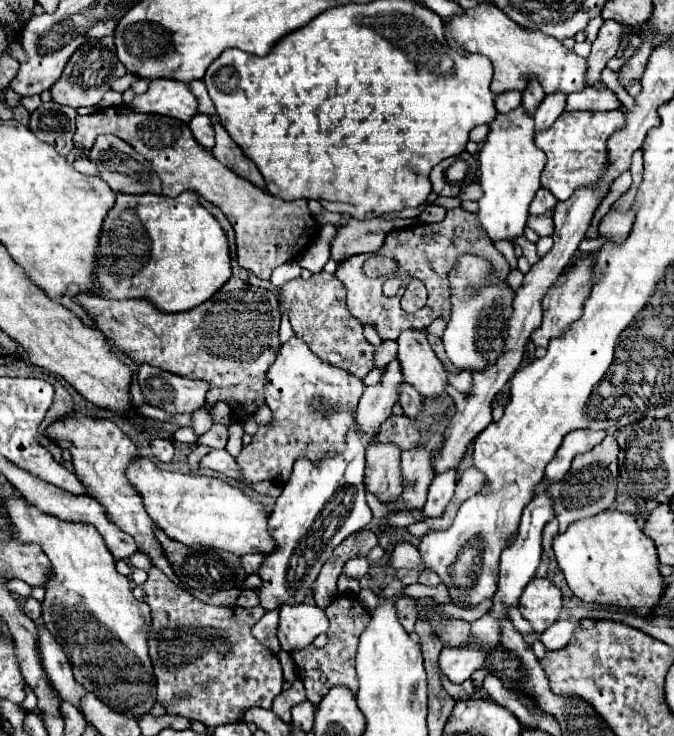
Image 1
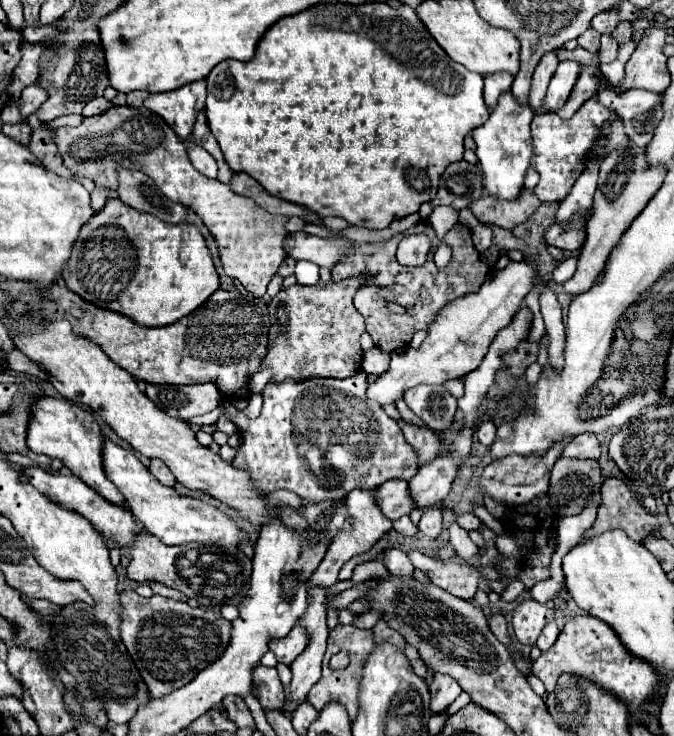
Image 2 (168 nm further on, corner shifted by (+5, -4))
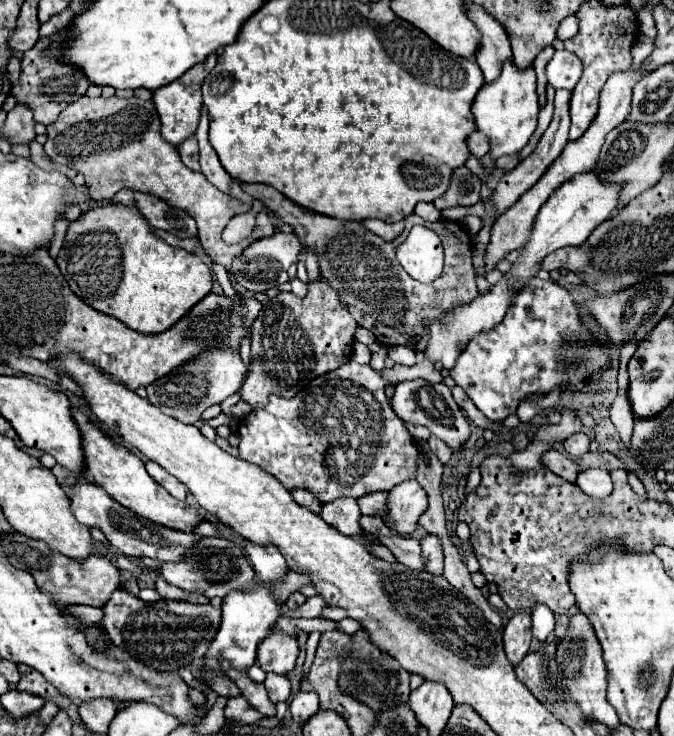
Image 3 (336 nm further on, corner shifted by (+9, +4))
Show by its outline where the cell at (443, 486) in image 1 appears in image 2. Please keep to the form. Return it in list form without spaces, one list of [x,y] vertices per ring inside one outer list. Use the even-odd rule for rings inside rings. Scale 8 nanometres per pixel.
[[[425,506],[423,508],[423,516],[419,520],[419,530],[431,538],[437,538],[443,524],[441,524],[441,508],[435,508],[435,506]]]

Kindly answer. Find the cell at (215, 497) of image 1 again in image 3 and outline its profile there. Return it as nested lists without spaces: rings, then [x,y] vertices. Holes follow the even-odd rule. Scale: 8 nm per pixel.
[[[75,408],[71,414],[73,414],[73,420],[81,432],[83,462],[85,462],[85,470],[79,472],[77,478],[85,478],[87,482],[101,486],[121,506],[129,508],[131,512],[135,512],[147,520],[153,520],[153,522],[167,526],[167,528],[193,532],[197,522],[203,520],[193,506],[187,506],[185,502],[175,500],[165,488],[161,488],[157,482],[153,482],[143,466],[143,460],[139,456],[135,456],[131,450],[127,450],[125,446],[111,442],[105,434],[101,434],[99,428],[95,428],[89,420],[85,420],[85,414],[81,414]]]

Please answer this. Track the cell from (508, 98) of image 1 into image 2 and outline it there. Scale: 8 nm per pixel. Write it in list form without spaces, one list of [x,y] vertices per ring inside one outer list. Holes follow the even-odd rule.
[[[499,72],[499,74],[489,74],[485,76],[485,104],[493,110],[497,106],[497,100],[503,92],[509,92],[513,84],[513,78],[507,76],[507,72]]]

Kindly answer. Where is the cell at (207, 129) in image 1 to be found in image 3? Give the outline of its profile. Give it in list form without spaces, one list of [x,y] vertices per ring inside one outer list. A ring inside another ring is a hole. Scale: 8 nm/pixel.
[[[205,104],[201,107],[201,118],[197,128],[197,140],[199,140],[199,162],[201,162],[201,172],[205,174],[205,178],[209,182],[213,182],[213,186],[217,186],[221,192],[229,194],[229,186],[233,182],[233,178],[225,172],[225,168],[221,166],[213,146],[209,144],[207,131],[209,131],[208,111]]]

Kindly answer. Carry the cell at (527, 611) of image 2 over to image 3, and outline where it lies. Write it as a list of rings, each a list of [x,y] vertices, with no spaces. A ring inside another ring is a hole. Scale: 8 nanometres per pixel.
[[[525,612],[515,614],[503,630],[503,646],[505,646],[505,654],[511,666],[517,666],[525,658],[525,654],[529,652],[531,638],[533,638],[531,636],[531,616]]]

